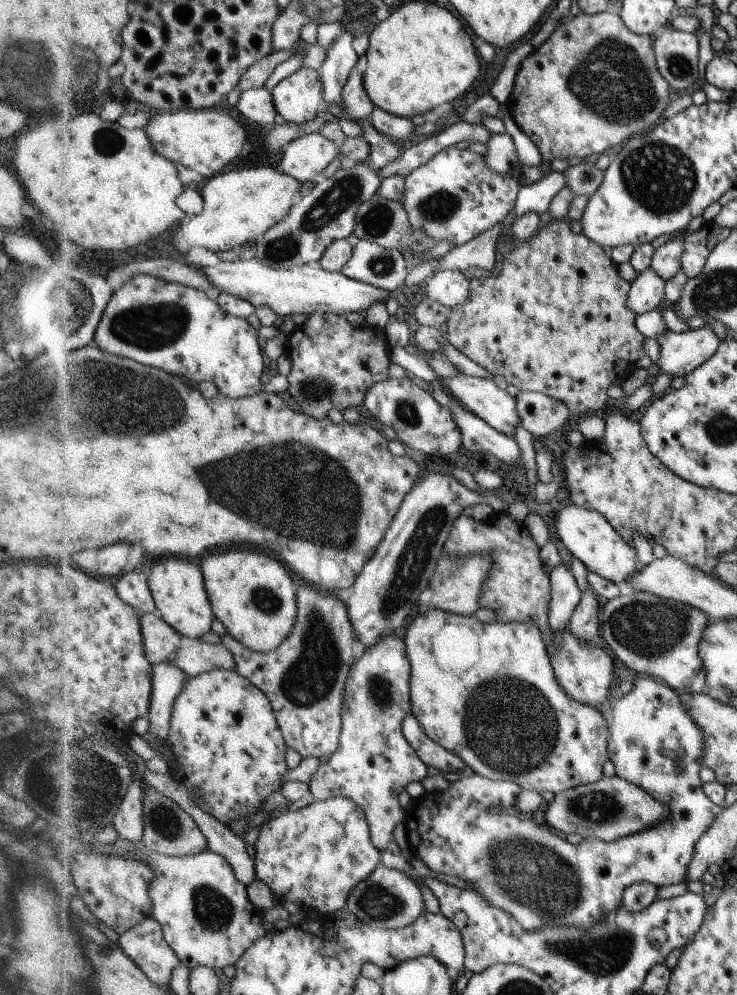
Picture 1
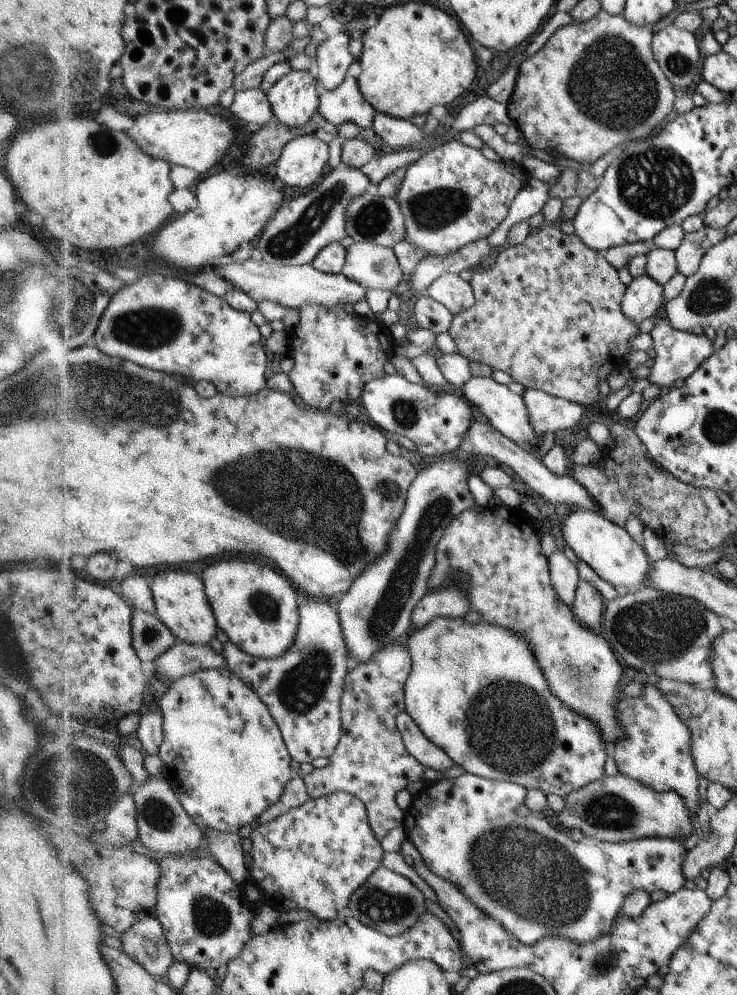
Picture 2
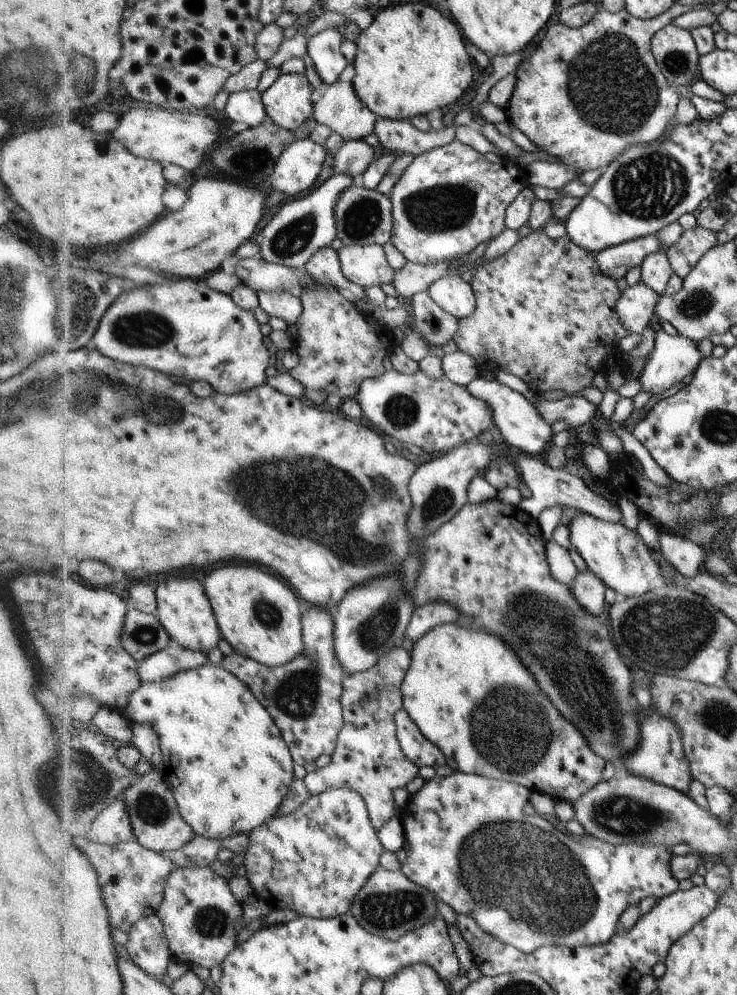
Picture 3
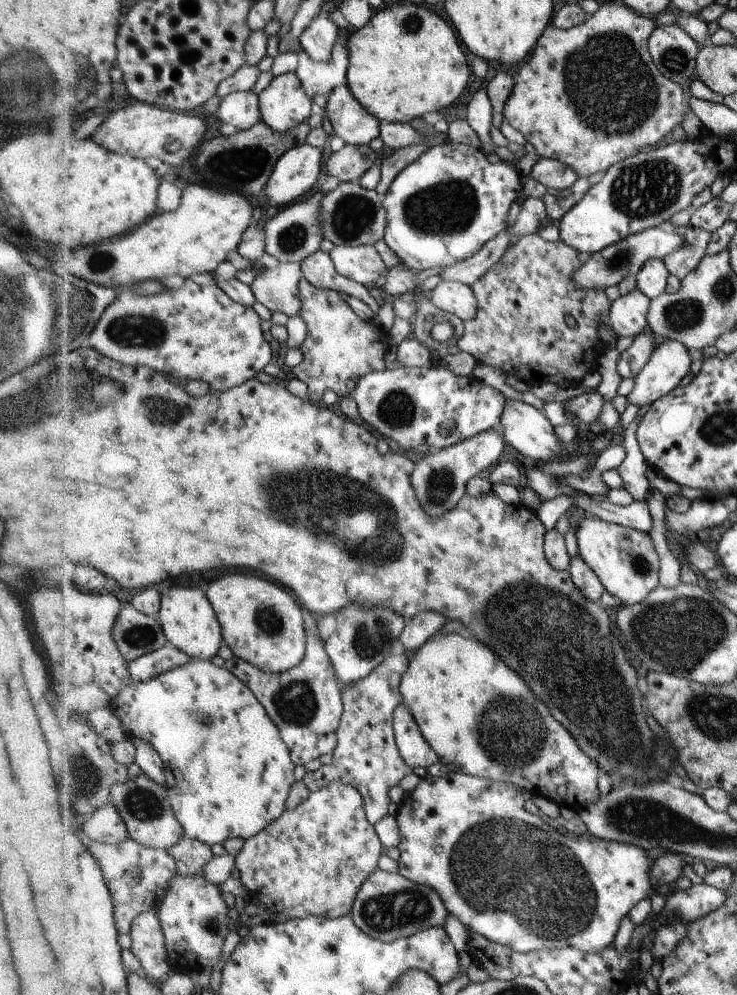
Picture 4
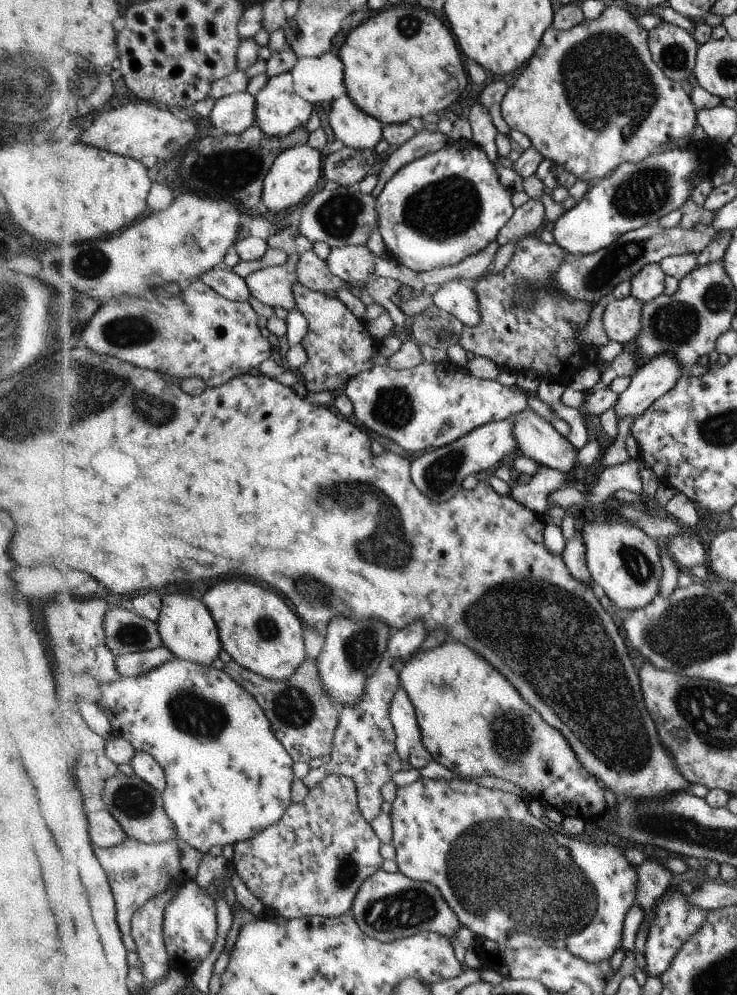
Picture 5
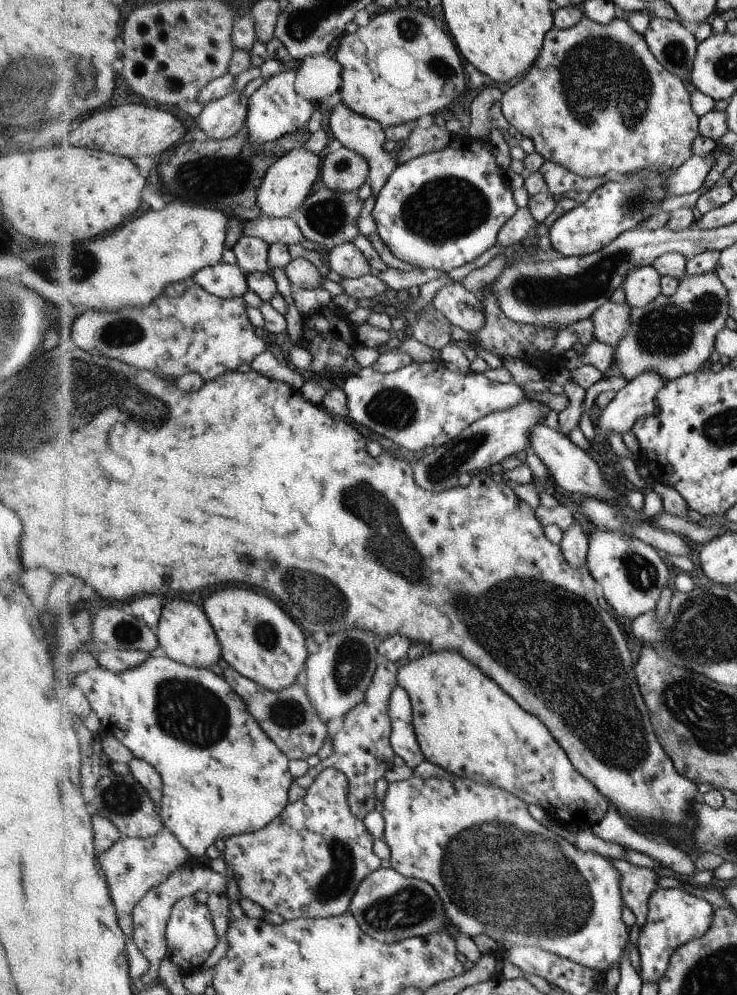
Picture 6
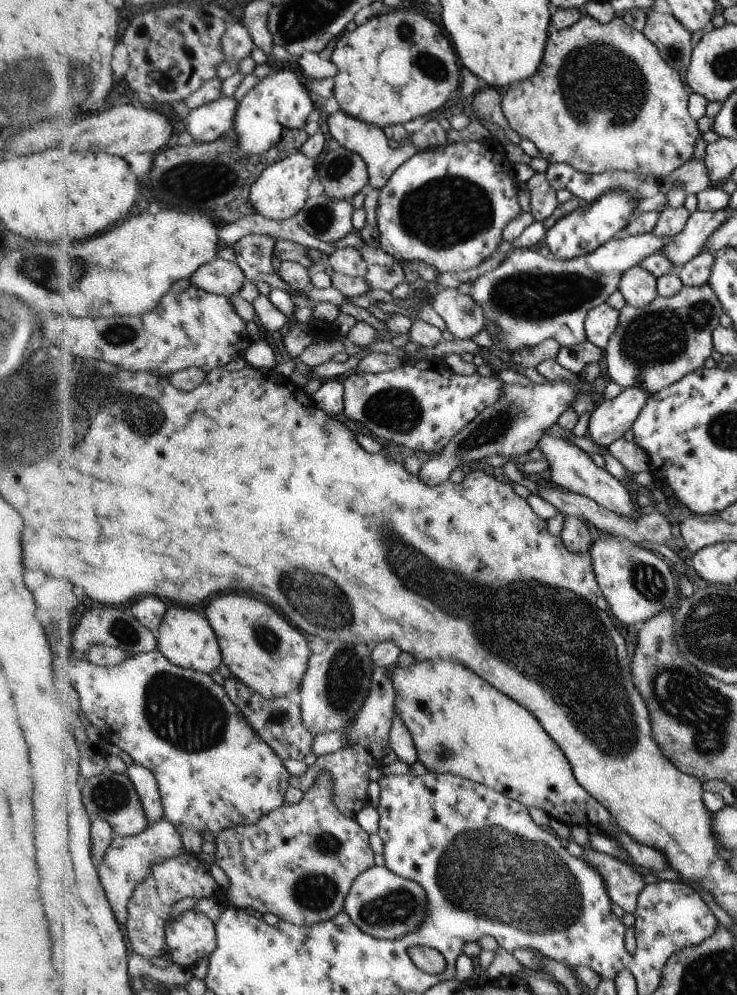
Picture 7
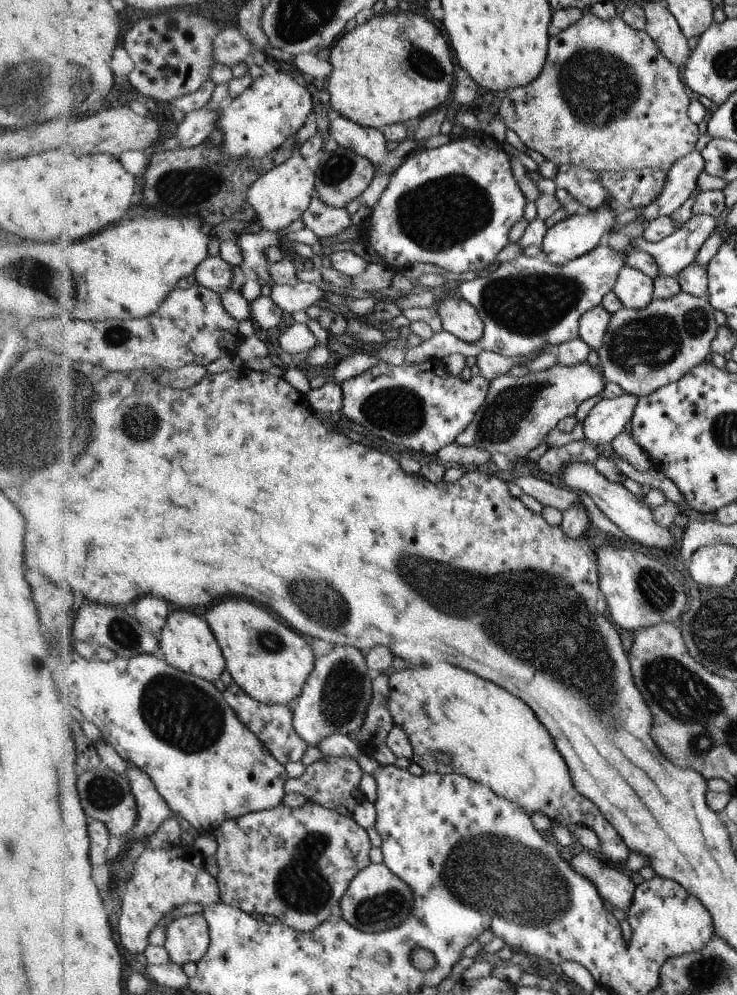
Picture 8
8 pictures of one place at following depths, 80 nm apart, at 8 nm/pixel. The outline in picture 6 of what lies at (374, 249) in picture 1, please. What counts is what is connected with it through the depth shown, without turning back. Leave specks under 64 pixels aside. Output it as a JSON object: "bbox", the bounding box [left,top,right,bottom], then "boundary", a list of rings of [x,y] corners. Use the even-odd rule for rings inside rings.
{"bbox":[326,243,371,280],"boundary":[[[344,243],[331,249],[326,258],[330,270],[334,270],[343,279],[354,280],[371,274],[368,260],[354,243]]]}

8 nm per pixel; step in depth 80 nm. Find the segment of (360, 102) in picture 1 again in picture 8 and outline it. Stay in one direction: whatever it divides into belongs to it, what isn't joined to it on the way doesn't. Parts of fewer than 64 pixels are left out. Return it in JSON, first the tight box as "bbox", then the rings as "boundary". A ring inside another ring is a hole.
{"bbox":[329,116,421,177],"boundary":[[[342,116],[331,122],[329,130],[340,147],[354,151],[372,163],[374,177],[389,177],[405,158],[421,148],[411,136],[400,142],[394,150],[388,150],[381,129],[365,127]]]}

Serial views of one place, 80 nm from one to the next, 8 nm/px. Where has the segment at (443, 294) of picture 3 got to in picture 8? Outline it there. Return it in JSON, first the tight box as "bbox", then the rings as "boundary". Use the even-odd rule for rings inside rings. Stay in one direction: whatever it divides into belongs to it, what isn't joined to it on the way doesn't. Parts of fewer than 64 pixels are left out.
{"bbox":[436,295,482,342],"boundary":[[[453,295],[442,299],[436,306],[443,330],[464,342],[478,342],[482,338],[482,319],[468,301]]]}

